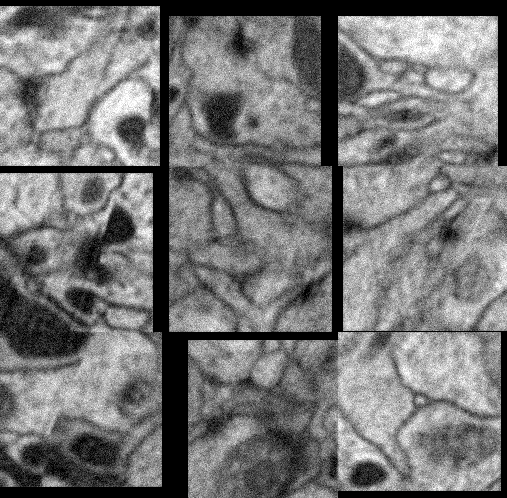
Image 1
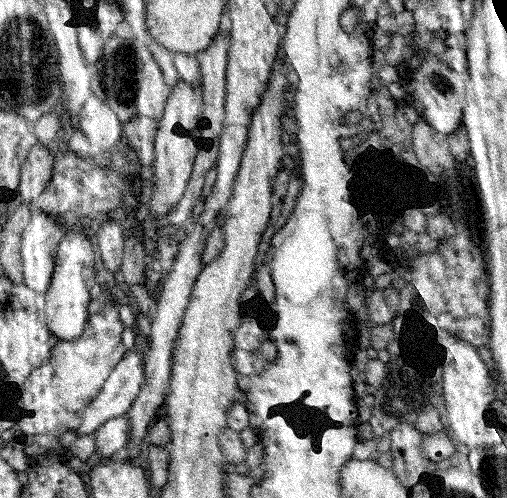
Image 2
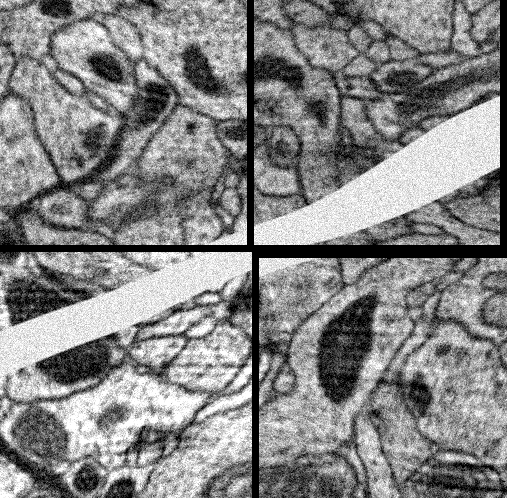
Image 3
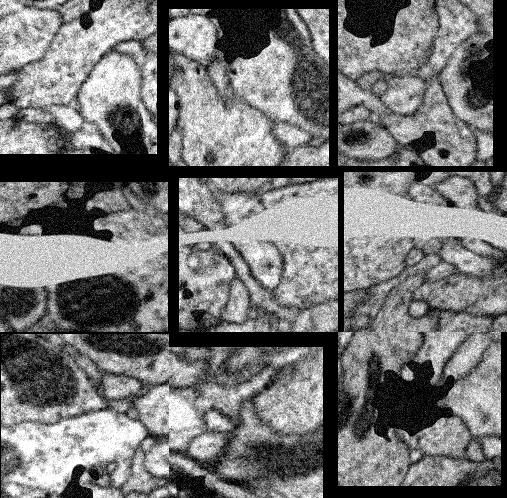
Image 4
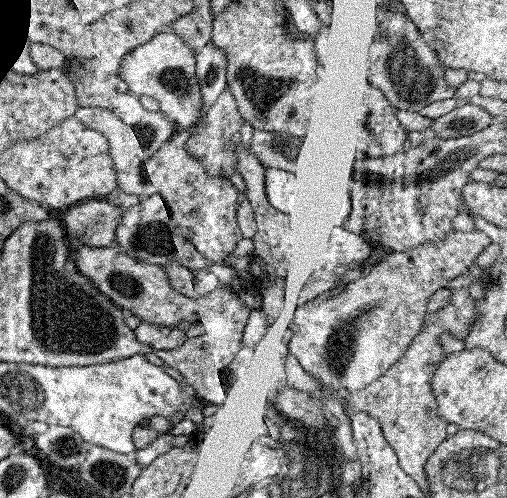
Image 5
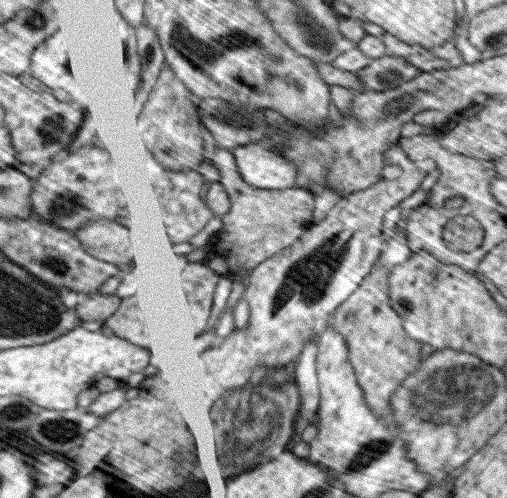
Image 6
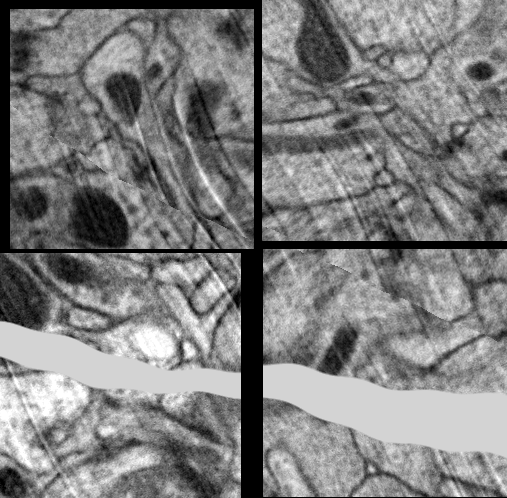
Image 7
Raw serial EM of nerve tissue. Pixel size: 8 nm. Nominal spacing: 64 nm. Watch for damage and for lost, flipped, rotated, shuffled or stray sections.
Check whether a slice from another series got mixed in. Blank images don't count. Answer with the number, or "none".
2

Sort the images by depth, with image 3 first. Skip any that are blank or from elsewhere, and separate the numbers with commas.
3, 6, 5, 1, 7, 4

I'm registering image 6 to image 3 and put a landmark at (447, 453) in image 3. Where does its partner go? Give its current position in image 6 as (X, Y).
(445, 354)

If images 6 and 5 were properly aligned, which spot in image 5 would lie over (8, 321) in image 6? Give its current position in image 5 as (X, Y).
(60, 333)

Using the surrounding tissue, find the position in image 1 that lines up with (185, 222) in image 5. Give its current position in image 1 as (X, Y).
(146, 234)

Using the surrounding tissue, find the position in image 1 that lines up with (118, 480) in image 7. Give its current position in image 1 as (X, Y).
(224, 455)

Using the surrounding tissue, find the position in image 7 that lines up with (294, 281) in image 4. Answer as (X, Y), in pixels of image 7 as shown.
(238, 209)

